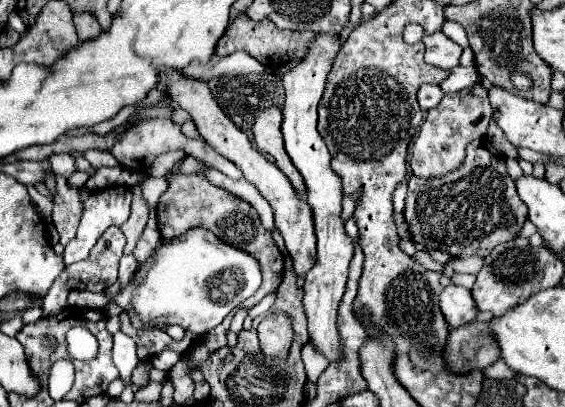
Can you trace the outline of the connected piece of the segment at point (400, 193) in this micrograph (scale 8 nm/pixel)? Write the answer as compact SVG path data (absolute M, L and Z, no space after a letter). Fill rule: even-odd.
M406 174L405 178L403 178L403 180L398 184L397 188L395 189L395 192L393 194L394 213L401 213L404 210L408 181L409 178Z

